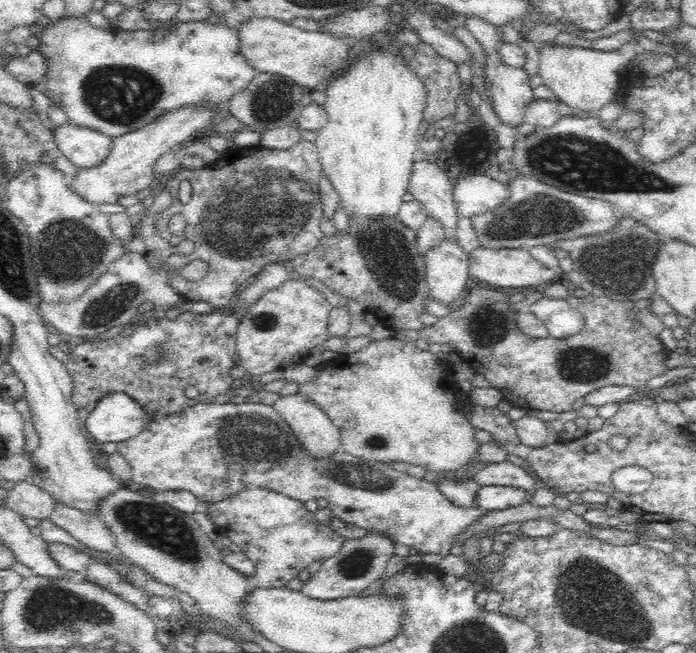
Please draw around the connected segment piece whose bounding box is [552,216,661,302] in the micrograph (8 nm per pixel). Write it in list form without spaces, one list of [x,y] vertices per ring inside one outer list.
[[[621,216],[621,219],[610,230],[602,234],[581,236],[580,238],[558,240],[556,247],[569,252],[573,269],[580,270],[594,288],[602,286],[604,295],[620,302],[639,301],[655,296],[655,280],[652,266],[656,262],[656,252],[660,238],[647,226],[632,217]]]

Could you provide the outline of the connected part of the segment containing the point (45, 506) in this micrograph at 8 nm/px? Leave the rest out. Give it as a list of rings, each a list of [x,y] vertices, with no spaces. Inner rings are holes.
[[[29,481],[14,483],[7,486],[5,506],[23,516],[46,520],[55,507],[55,498],[39,486]]]

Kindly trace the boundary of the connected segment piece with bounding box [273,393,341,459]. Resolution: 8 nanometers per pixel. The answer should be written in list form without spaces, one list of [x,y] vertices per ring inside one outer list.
[[[296,393],[282,397],[273,404],[273,408],[312,459],[328,459],[339,450],[339,428],[306,395]]]

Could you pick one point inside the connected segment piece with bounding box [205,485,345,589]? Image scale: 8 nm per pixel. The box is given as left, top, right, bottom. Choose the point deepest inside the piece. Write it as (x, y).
(277, 533)

